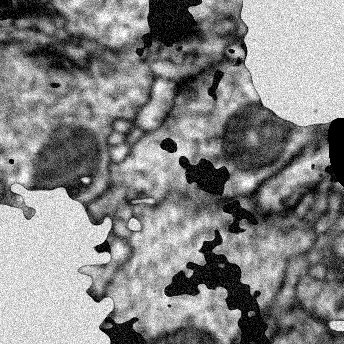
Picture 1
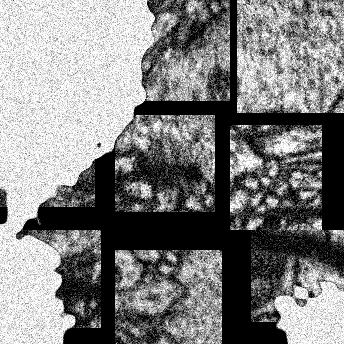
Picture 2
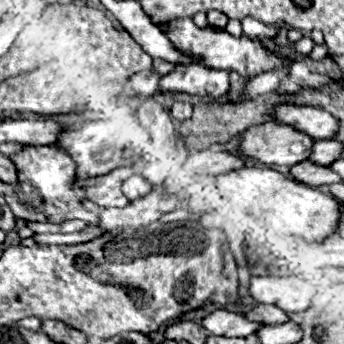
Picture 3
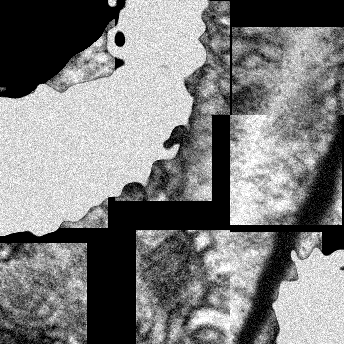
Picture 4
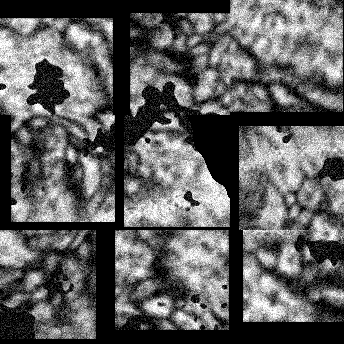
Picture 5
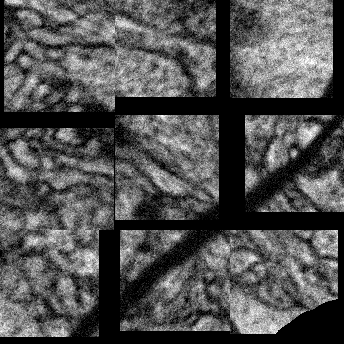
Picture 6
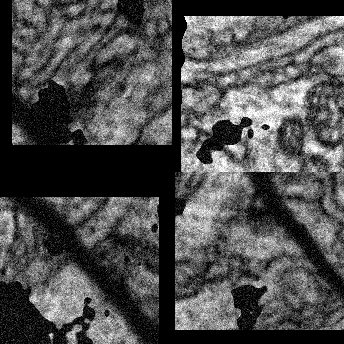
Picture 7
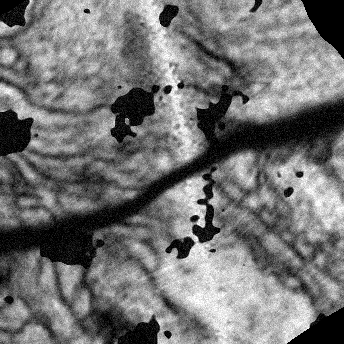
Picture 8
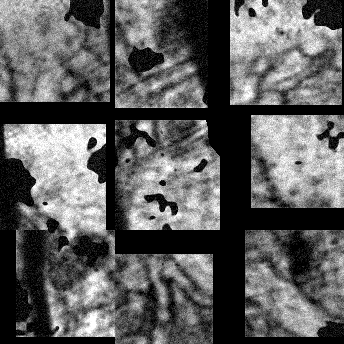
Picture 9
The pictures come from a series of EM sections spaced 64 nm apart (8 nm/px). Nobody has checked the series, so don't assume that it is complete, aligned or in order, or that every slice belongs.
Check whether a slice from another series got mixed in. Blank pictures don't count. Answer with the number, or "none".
3

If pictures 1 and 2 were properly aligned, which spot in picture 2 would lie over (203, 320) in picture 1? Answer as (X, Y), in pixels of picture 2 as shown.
(292, 102)

